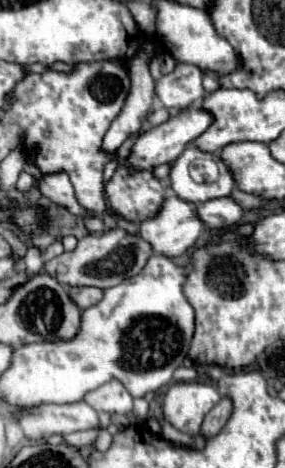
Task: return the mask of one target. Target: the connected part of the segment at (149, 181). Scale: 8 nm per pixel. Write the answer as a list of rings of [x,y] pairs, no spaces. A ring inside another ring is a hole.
[[[130,138],[119,147],[119,167],[113,179],[107,183],[105,191],[117,213],[129,221],[143,221],[159,211],[163,203],[163,187],[151,171],[131,173],[125,169],[123,163],[133,144],[134,141]]]

